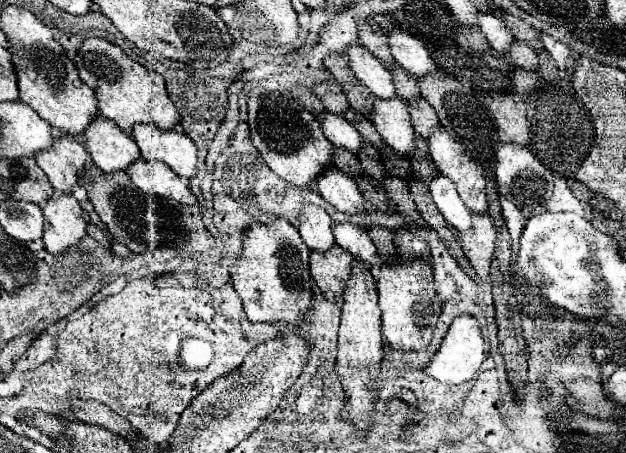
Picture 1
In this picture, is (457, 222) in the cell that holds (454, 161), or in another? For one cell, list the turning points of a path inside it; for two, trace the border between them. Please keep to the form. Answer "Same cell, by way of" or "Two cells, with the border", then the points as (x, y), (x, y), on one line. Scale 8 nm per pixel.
Two cells, with the border (437, 169), (440, 169), (454, 181), (456, 190), (465, 205)

